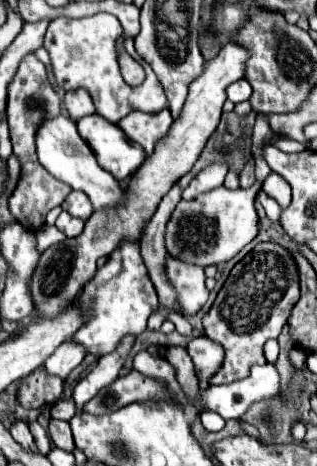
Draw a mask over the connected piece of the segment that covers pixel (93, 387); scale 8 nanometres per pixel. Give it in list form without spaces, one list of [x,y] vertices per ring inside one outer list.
[[[125,336],[121,340],[121,344],[117,346],[117,350],[101,356],[99,362],[95,364],[95,368],[77,382],[77,386],[73,388],[73,400],[77,402],[77,410],[81,410],[83,404],[89,402],[103,386],[109,386],[111,382],[115,382],[119,378],[119,372],[129,356],[133,342],[135,342],[133,336]]]

